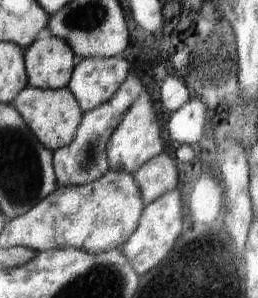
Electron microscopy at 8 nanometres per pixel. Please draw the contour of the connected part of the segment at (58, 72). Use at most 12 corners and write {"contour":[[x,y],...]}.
{"contour":[[50,36],[28,47],[30,86],[70,87],[74,52]]}

